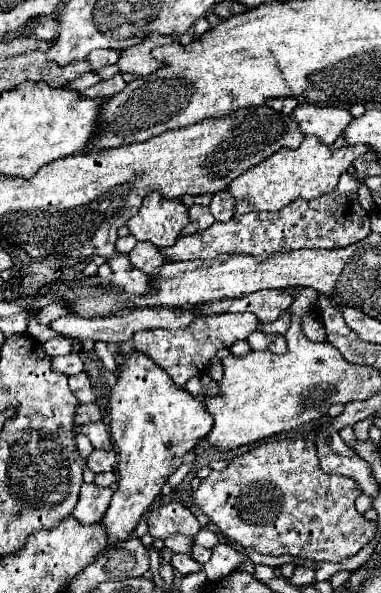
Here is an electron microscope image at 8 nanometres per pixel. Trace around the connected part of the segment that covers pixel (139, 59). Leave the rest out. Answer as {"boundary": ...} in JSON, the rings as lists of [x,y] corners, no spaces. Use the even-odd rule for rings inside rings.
{"boundary":[[[150,34],[140,44],[134,44],[130,48],[122,50],[120,60],[116,62],[120,74],[136,74],[136,76],[152,74],[156,68],[160,68],[160,64],[156,60],[152,60],[150,52],[152,52],[152,48],[164,46],[168,42],[172,42],[172,38]]]}

